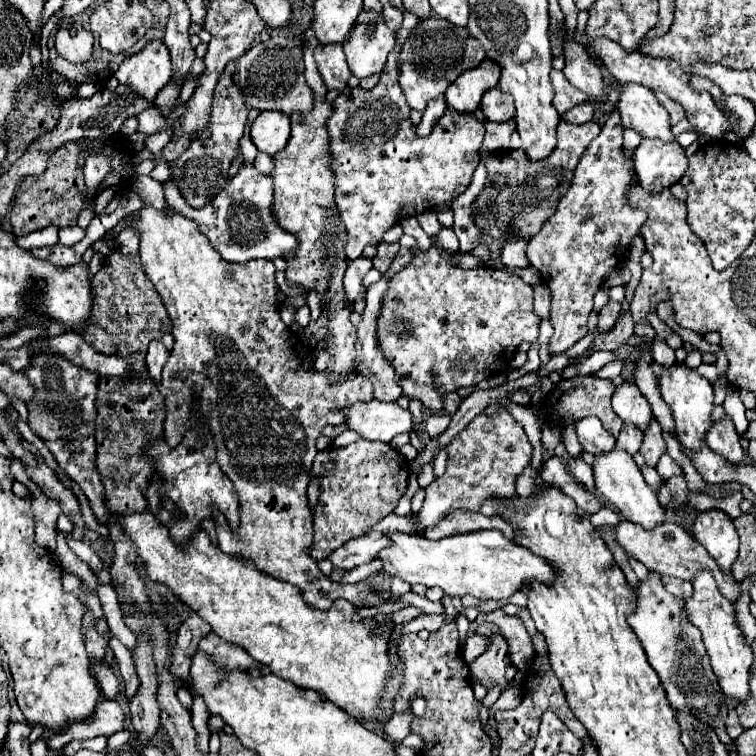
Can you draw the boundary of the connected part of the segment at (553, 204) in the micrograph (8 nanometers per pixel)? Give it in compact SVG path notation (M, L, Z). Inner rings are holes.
M565 120L559 122L557 126L557 146L551 152L549 158L545 160L529 160L525 156L523 150L499 150L495 154L491 154L487 158L487 180L485 180L485 188L483 192L477 196L477 200L473 202L473 222L477 214L485 214L489 216L489 198L495 204L495 210L491 210L493 222L497 224L497 228L501 230L499 238L493 238L489 232L479 230L479 244L489 248L491 260L501 258L501 250L505 246L505 242L509 240L509 234L517 236L517 238L533 238L541 226L545 224L545 220L549 220L549 216L553 216L553 212L557 210L559 200L565 196L565 192L569 190L569 184L573 180L573 172L575 166L581 158L581 154L587 150L587 146L591 144L591 140L601 132L599 122L591 120L585 122L581 126L577 124L569 124ZM497 176L505 176L507 180L499 186L497 184ZM489 188L497 188L497 192L493 192L493 196L489 196Z

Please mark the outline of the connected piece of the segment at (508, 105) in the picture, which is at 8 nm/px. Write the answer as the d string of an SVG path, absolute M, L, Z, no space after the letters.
M501 88L487 90L481 100L481 110L491 122L507 122L513 118L513 96L503 92Z

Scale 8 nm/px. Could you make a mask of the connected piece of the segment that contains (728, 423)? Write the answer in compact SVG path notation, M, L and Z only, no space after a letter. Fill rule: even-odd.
M729 416L721 418L713 424L707 432L707 444L711 444L711 450L719 452L727 460L739 464L743 460L743 448L739 444L739 434L733 426L733 420Z

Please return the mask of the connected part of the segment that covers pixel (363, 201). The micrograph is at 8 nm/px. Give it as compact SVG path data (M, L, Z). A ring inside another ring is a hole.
M319 44L313 54L325 86L329 90L341 92L339 98L333 102L333 114L327 120L327 132L329 132L329 154L335 160L331 164L331 170L335 174L335 202L337 208L341 210L341 220L345 222L349 232L349 242L345 246L345 252L349 260L355 260L363 254L363 248L367 244L377 246L383 234L399 222L399 216L423 214L427 210L437 208L439 204L455 200L461 192L467 190L467 186L471 184L471 176L481 160L479 150L485 136L485 126L473 114L459 114L447 110L445 116L433 128L433 132L425 138L419 138L415 134L415 126L409 118L409 106L399 86L399 70L395 62L397 52L389 54L387 64L381 72L381 80L371 90L347 88L347 80L351 72L345 64L345 54L341 44L327 44L327 46Z

